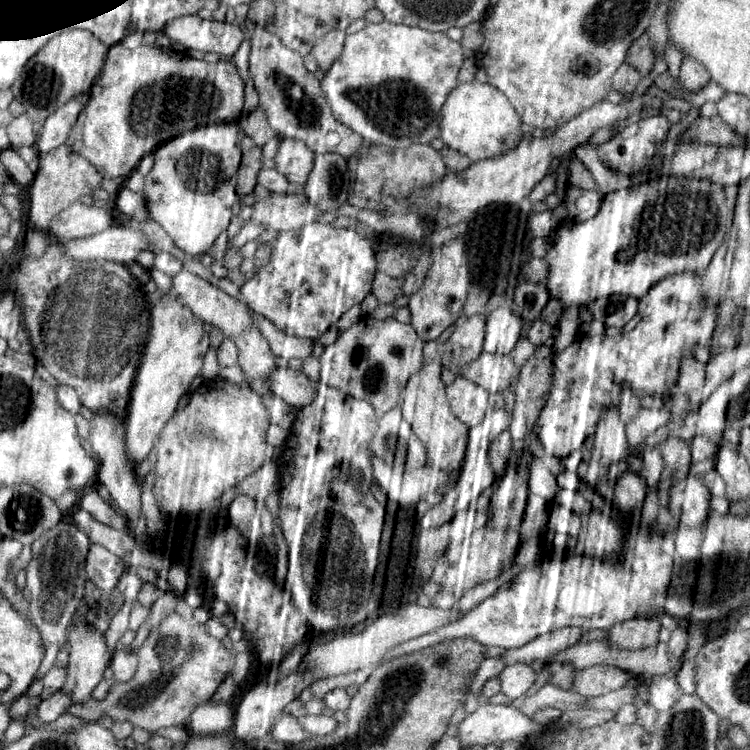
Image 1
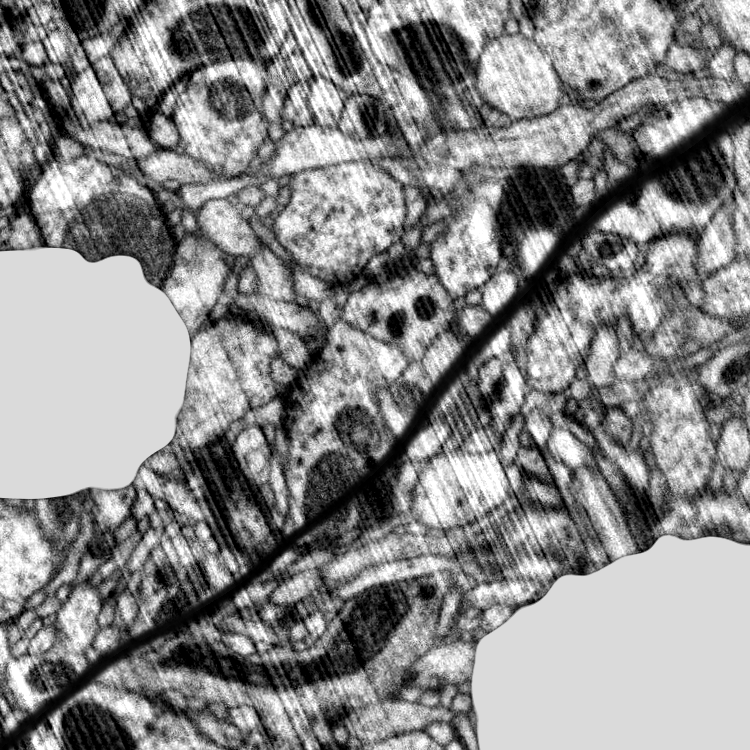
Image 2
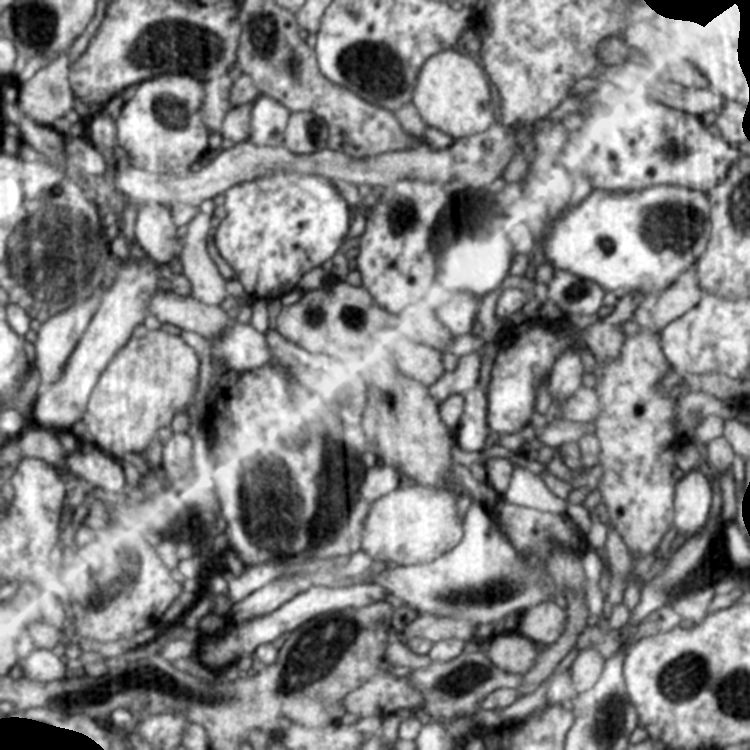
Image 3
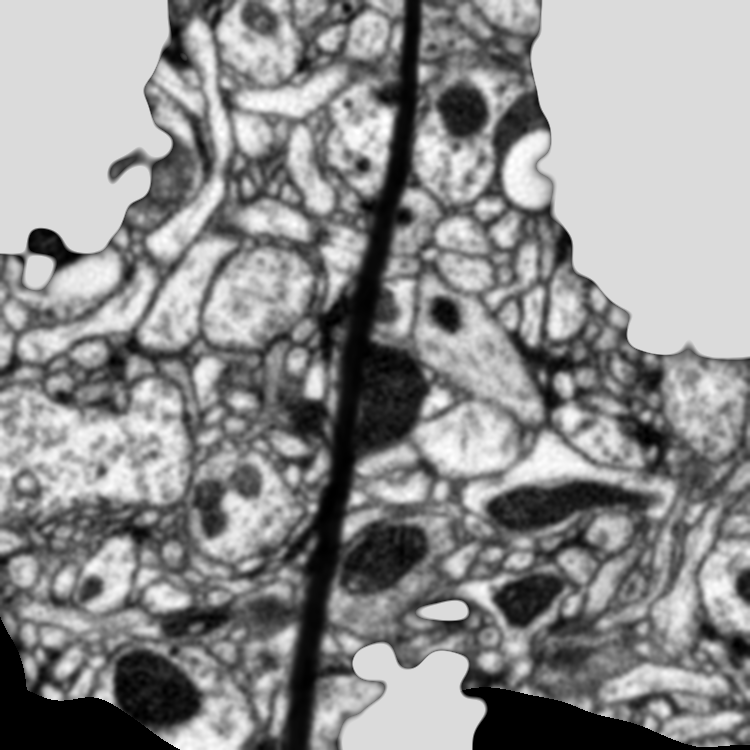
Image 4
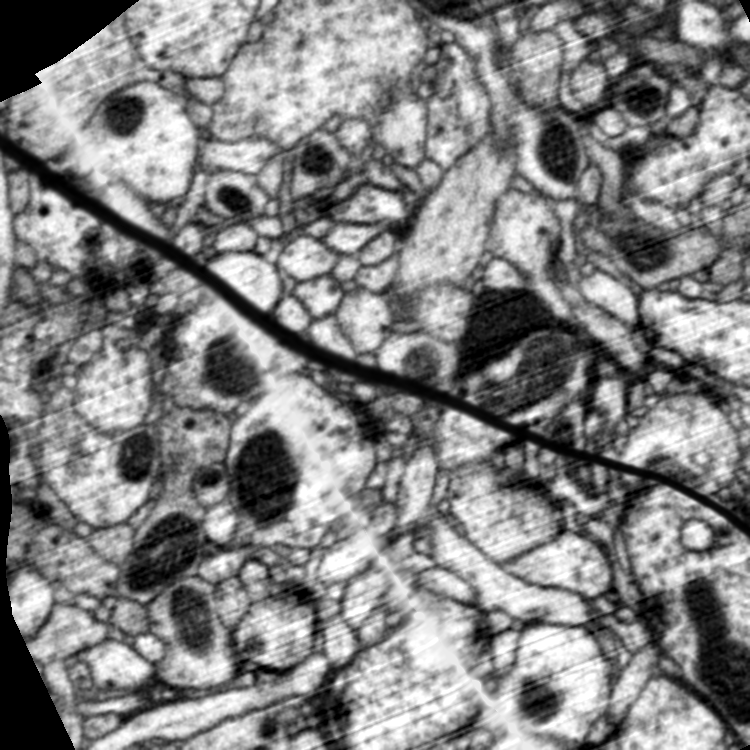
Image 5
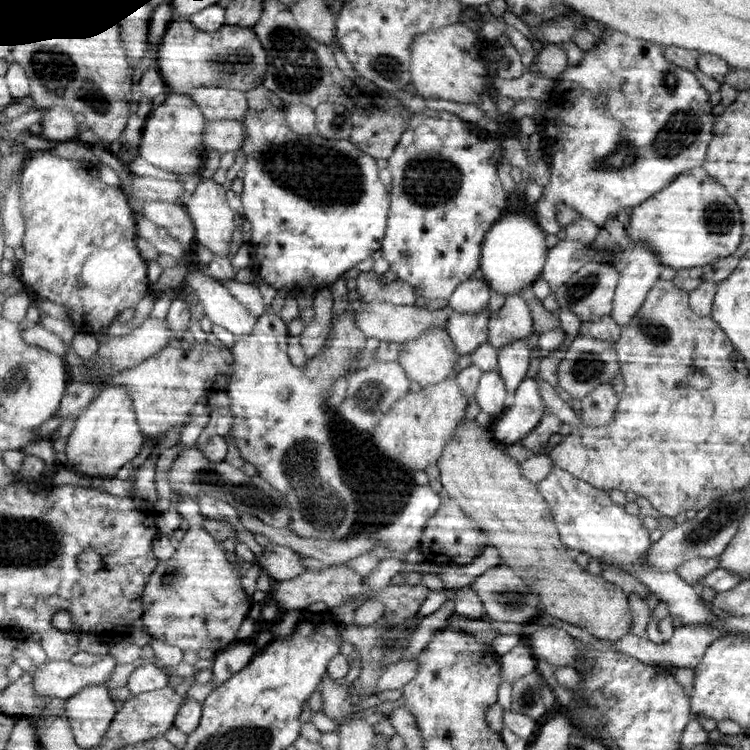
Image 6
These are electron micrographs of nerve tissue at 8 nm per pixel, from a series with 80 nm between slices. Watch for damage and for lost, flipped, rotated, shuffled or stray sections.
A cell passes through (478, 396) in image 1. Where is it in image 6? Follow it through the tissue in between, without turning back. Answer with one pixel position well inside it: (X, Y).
(430, 360)

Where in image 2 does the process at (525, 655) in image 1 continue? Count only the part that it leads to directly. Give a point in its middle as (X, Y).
(512, 593)

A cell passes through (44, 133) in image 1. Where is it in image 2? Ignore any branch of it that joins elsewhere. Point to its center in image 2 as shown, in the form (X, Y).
(89, 51)

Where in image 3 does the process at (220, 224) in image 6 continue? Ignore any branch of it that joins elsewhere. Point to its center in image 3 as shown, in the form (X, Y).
(207, 286)

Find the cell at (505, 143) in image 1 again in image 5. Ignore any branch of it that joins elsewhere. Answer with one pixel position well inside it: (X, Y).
(114, 390)

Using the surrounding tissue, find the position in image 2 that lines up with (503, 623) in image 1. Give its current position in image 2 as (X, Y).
(484, 557)

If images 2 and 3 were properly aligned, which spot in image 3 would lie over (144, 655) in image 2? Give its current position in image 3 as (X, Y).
(96, 677)

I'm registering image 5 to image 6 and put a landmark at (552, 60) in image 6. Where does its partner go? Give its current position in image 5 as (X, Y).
(70, 306)

